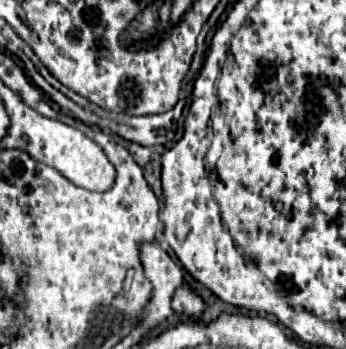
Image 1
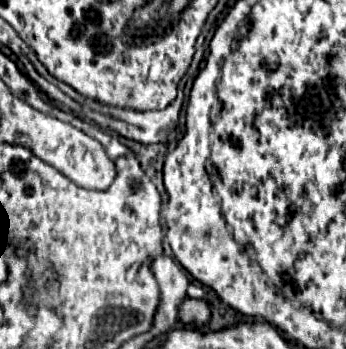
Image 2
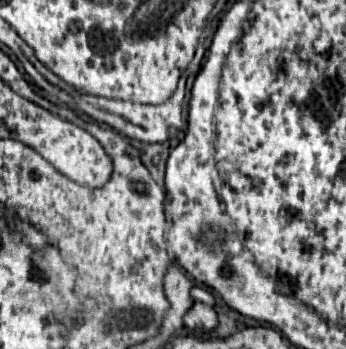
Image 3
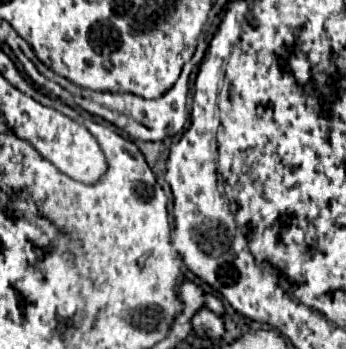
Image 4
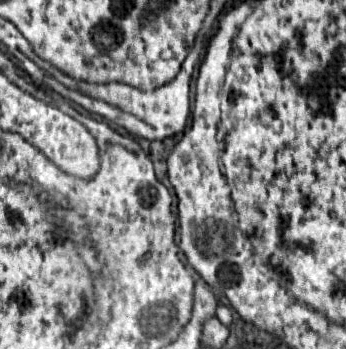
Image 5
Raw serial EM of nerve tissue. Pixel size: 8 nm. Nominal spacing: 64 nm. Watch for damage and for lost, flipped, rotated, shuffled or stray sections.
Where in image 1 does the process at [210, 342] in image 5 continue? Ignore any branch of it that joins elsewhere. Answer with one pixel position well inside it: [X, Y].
[185, 301]

